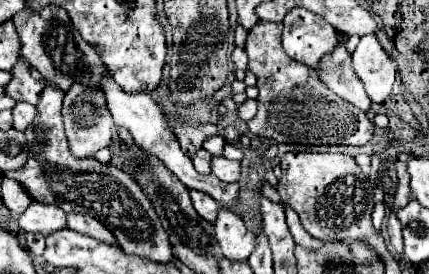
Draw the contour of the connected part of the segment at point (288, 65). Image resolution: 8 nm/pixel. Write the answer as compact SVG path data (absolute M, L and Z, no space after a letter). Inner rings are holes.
M258 21L252 31L248 31L246 37L246 53L248 53L248 69L258 77L258 113L252 121L248 121L248 129L268 139L270 143L302 143L302 145L322 145L322 143L338 143L338 145L366 145L372 139L374 123L368 119L364 111L358 107L352 107L352 103L344 101L342 97L334 95L312 71L310 67L304 67L304 63L296 63L294 59L288 59L288 55L282 49L280 43L282 23L266 23Z

